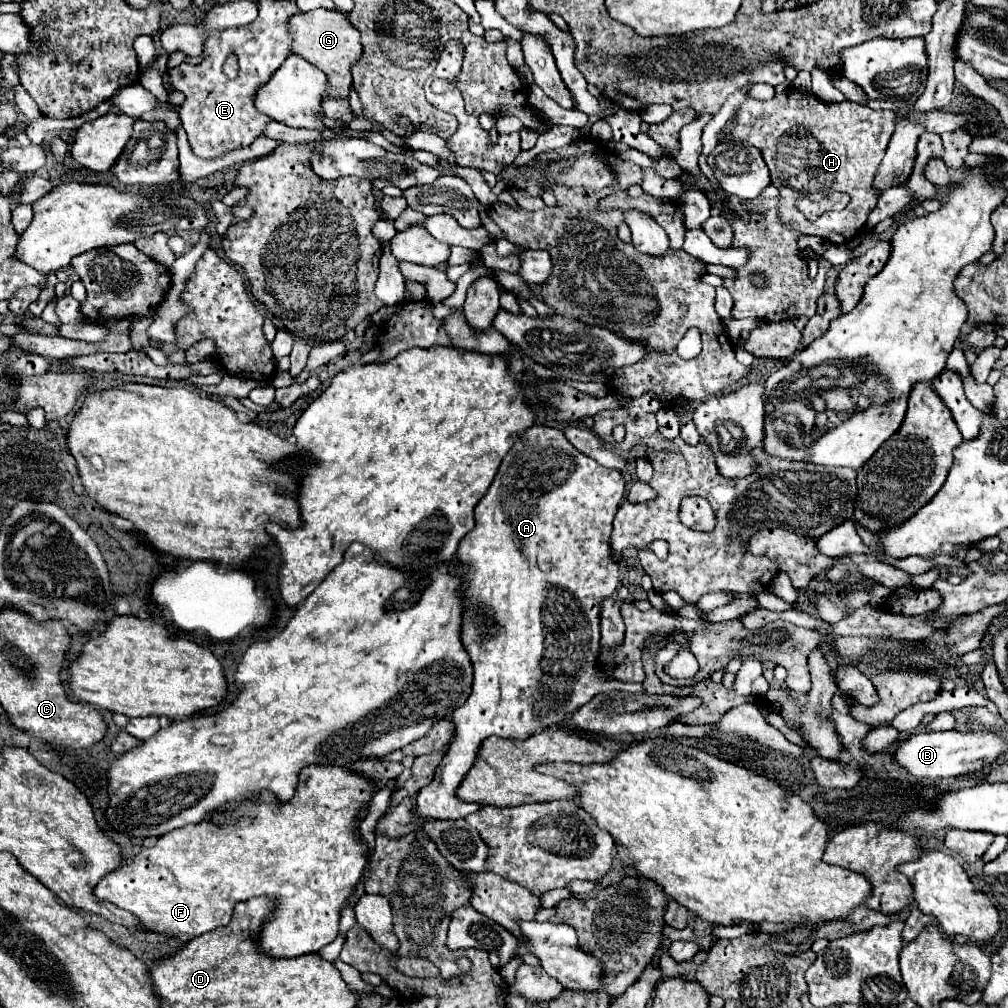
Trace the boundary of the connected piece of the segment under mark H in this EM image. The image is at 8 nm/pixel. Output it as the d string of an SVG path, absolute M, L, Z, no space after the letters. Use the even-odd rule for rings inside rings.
M788 88L782 94L776 94L772 100L766 100L766 102L746 98L730 120L730 134L720 132L718 138L722 142L730 142L730 144L748 142L750 146L756 146L762 152L764 162L770 168L772 184L780 190L780 196L784 202L784 206L780 206L780 220L786 226L792 226L792 228L800 230L802 234L820 236L830 244L844 244L864 228L868 214L876 206L878 192L872 186L872 178L876 174L876 166L884 158L884 152L888 148L894 126L896 126L896 112L892 112L892 110L884 110L884 112L870 110L866 106L860 106L860 104L854 104L848 100L844 100L840 104L826 104L826 102L820 102L810 92L802 94L800 90ZM830 192L848 192L851 198L850 203L845 209L825 213L814 222L808 222L794 206L796 198L800 198L800 196L818 200L818 198L822 198L822 194L830 194Z

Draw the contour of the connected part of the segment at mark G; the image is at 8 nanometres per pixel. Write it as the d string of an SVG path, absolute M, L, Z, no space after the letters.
M310 10L310 12L298 12L288 18L288 32L292 36L290 52L302 56L316 68L320 68L328 78L328 88L322 98L322 110L328 118L336 118L342 122L350 122L354 118L350 104L348 104L348 92L352 84L350 66L356 62L362 54L360 44L360 32L346 20L346 14L338 10Z

